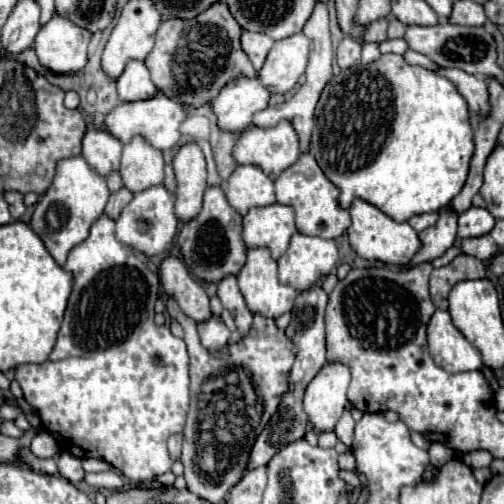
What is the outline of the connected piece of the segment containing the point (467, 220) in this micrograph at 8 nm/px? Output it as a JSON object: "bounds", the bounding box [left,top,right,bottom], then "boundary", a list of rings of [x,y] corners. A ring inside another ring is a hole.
{"bounds":[459,207,495,239],"boundary":[[[469,207],[465,213],[459,215],[459,239],[465,237],[481,237],[489,233],[495,225],[495,217],[483,207]]]}

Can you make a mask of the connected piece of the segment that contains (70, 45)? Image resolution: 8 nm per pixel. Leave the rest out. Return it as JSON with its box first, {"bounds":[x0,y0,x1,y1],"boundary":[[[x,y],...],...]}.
{"bounds":[33,15,91,75],"boundary":[[[53,15],[37,33],[33,49],[45,69],[57,75],[69,75],[85,67],[89,41],[91,33],[87,29],[77,29],[77,25],[65,21],[61,15]]]}

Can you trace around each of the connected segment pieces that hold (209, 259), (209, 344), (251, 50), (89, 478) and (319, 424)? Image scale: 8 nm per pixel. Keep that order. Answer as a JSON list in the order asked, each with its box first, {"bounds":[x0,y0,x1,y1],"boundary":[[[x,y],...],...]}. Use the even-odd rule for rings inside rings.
[{"bounds":[179,187,247,283],"boundary":[[[207,187],[201,213],[183,225],[179,233],[179,247],[187,269],[205,283],[219,283],[227,275],[239,275],[247,259],[247,247],[243,243],[241,215],[229,205],[221,187]]]},{"bounds":[199,317,229,353],"boundary":[[[211,317],[209,321],[205,321],[205,325],[199,325],[199,337],[201,337],[201,345],[209,351],[209,353],[217,353],[221,351],[227,343],[229,343],[229,329],[225,327],[225,323],[219,317]]]},{"bounds":[241,31,273,71],"boundary":[[[253,31],[241,33],[241,47],[257,71],[265,63],[265,57],[267,57],[271,45],[273,45],[273,39],[267,37],[265,33],[253,33]]]},{"bounds":[85,471,123,491],"boundary":[[[105,471],[105,473],[87,473],[85,475],[85,481],[93,487],[103,487],[103,489],[109,489],[109,491],[119,491],[123,489],[123,477],[113,473],[113,471]]]},{"bounds":[305,363,351,431],"boundary":[[[327,363],[305,391],[305,413],[315,431],[333,431],[347,405],[347,385],[351,373],[347,365]]]}]

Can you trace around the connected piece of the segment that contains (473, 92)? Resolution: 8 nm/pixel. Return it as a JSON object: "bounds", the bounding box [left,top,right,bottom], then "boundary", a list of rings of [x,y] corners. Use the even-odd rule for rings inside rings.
{"bounds":[435,69,489,117],"boundary":[[[435,69],[437,75],[449,79],[469,105],[469,111],[485,117],[489,113],[489,93],[487,83],[481,77],[473,77],[461,69]]]}

